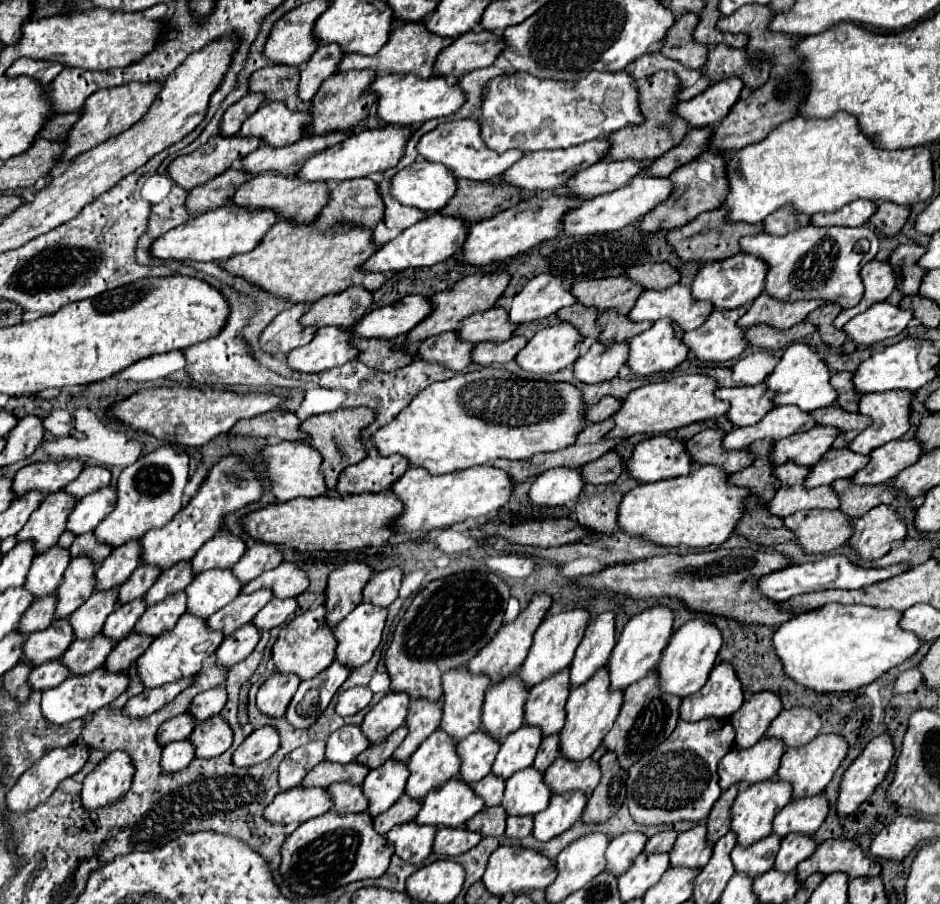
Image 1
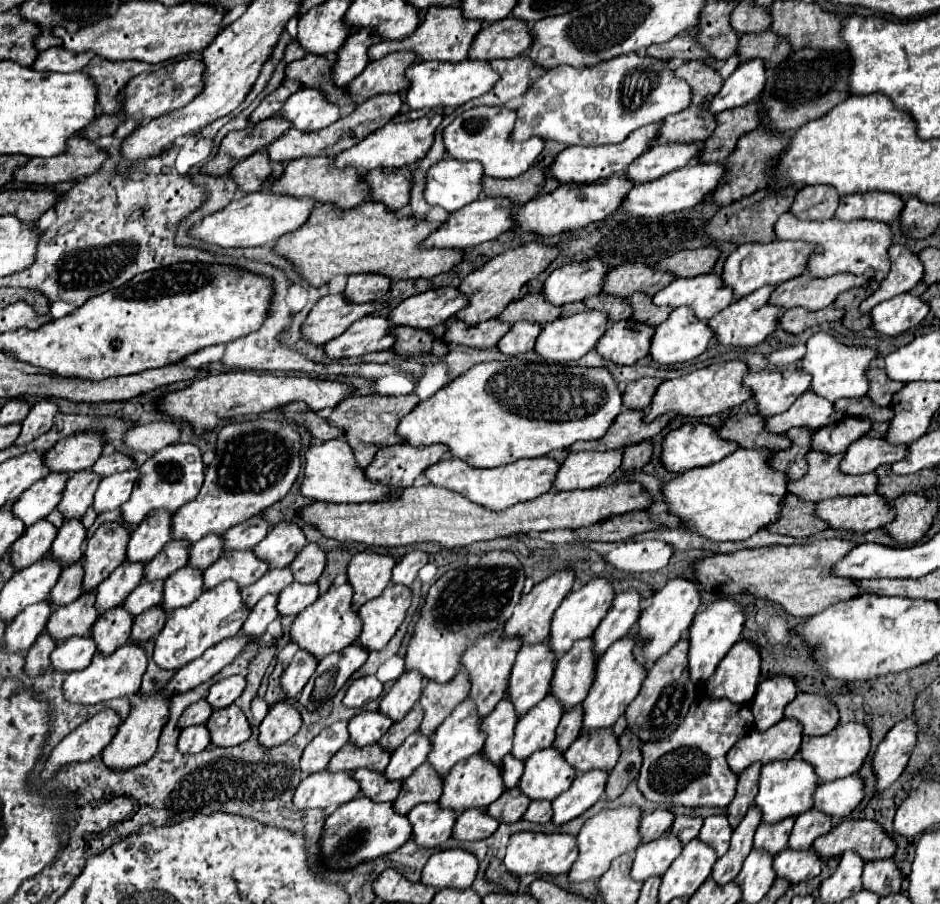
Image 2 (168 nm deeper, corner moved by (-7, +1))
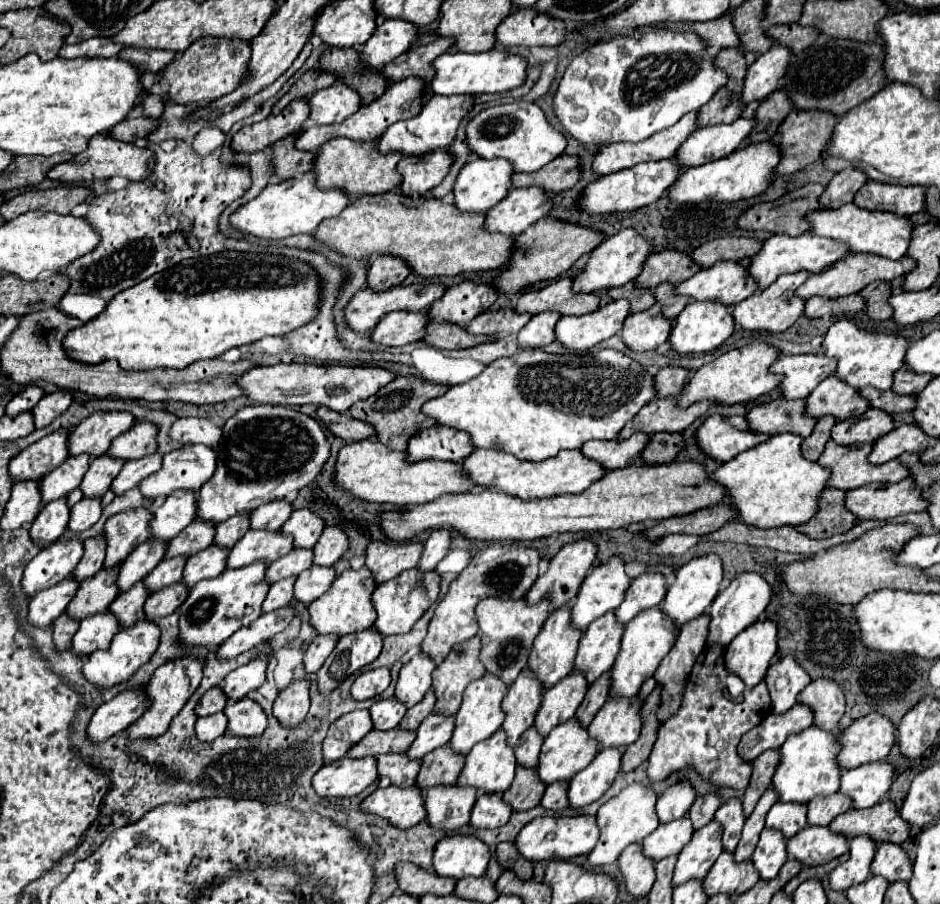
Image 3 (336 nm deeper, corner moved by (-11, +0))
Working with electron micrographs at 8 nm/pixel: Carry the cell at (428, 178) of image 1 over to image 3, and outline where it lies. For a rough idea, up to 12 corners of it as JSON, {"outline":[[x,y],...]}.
{"outline":[[476,158],[456,178],[454,204],[488,212],[508,196],[514,168]]}

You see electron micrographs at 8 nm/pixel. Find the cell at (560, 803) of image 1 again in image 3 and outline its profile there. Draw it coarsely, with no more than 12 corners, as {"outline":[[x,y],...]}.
{"outline":[[602,748],[570,780],[570,806],[598,800],[614,782],[620,748]]}

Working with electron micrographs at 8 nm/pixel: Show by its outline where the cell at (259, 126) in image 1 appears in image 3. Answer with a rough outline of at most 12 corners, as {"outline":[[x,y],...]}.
{"outline":[[344,82],[314,92],[310,118],[336,124],[362,106]]}

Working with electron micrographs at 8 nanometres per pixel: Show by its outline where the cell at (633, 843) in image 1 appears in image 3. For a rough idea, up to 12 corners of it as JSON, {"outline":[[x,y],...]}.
{"outline":[[688,780],[658,796],[656,814],[670,822],[688,814],[696,790]]}

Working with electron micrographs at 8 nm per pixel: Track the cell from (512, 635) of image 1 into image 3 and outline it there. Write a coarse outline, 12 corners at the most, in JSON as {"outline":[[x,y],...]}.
{"outline":[[596,544],[562,546],[528,590],[554,608],[576,598],[596,558]]}

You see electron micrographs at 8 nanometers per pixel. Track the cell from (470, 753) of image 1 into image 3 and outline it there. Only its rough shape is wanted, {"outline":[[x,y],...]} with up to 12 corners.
{"outline":[[524,668],[502,702],[510,746],[534,724],[542,682]]}

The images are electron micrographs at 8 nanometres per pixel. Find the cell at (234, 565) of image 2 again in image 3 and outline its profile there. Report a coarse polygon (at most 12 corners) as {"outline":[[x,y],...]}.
{"outline":[[248,530],[230,550],[228,568],[274,562],[292,550],[292,536]]}

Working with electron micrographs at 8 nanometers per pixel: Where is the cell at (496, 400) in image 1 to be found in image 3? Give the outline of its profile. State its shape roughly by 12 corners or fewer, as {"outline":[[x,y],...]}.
{"outline":[[520,350],[424,404],[476,448],[546,460],[654,400],[618,350]]}

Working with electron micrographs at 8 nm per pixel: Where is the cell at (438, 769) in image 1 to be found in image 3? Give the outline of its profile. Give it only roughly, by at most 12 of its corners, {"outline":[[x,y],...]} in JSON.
{"outline":[[494,674],[468,684],[452,748],[468,754],[502,722],[508,686]]}

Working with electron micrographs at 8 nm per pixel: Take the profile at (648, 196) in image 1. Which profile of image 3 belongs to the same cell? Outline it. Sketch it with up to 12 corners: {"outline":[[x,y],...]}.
{"outline":[[766,140],[688,168],[670,200],[736,202],[764,194],[780,148]]}

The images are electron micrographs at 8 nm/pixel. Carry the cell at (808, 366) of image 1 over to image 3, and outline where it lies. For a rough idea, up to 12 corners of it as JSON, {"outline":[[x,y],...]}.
{"outline":[[836,320],[824,354],[862,390],[888,390],[908,350],[900,334]]}

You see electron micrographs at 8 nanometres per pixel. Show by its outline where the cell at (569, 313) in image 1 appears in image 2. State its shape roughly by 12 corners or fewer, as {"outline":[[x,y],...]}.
{"outline":[[598,293],[584,301],[592,311],[602,311],[608,321],[628,319],[632,309],[626,299]]}

